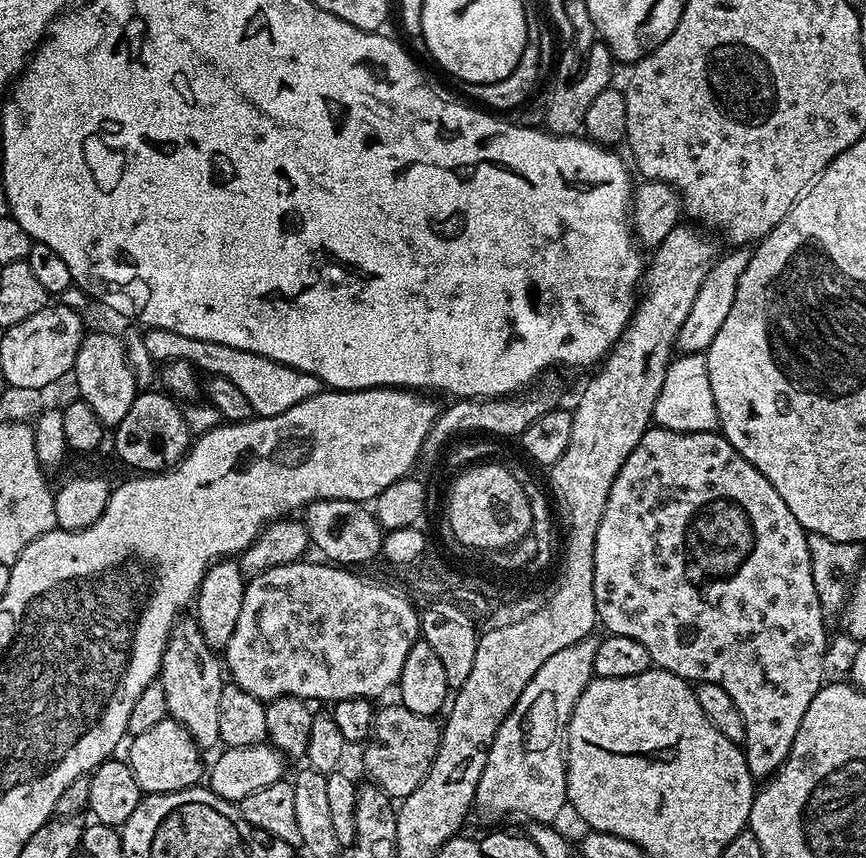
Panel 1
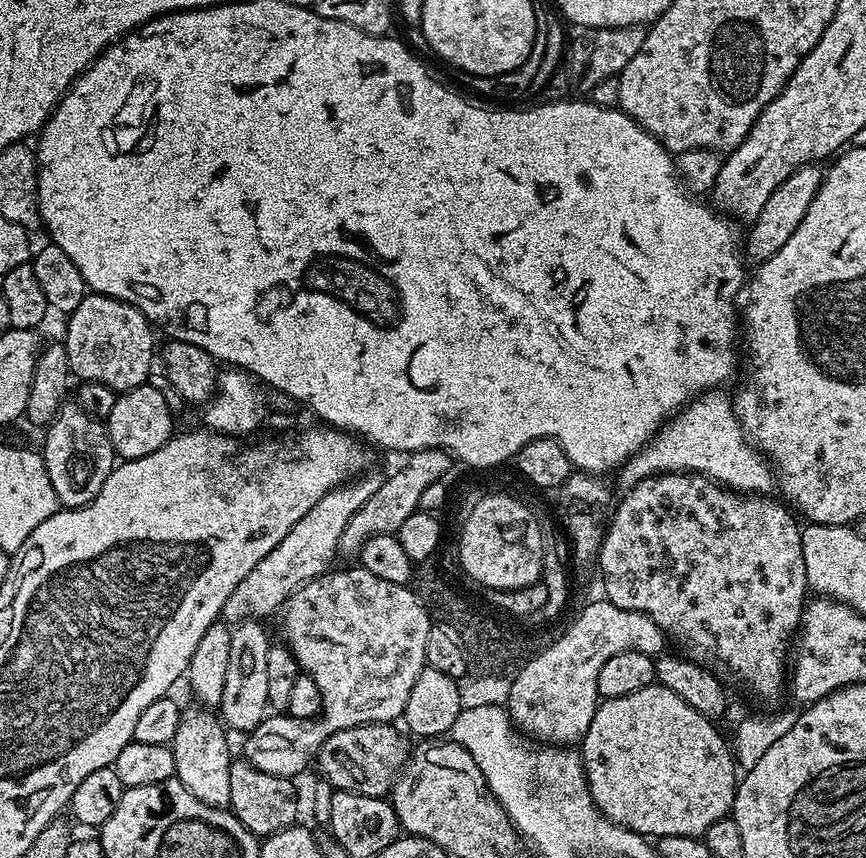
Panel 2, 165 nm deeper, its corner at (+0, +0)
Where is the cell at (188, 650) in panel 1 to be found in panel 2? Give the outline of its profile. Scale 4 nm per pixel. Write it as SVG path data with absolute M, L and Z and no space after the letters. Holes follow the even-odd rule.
M185 707L181 711L178 734L174 734L170 745L176 767L175 779L180 780L194 798L206 802L211 808L222 808L230 798L230 766L234 759L234 753L228 749L229 733L209 709L195 707Z

